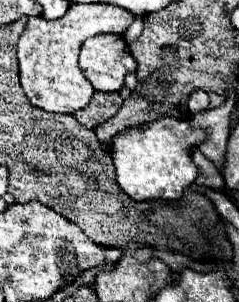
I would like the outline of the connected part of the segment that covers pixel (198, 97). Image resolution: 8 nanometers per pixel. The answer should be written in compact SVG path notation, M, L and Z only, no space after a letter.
M194 90L194 94L190 94L188 98L188 110L196 112L196 110L206 110L208 108L208 94L204 90Z

